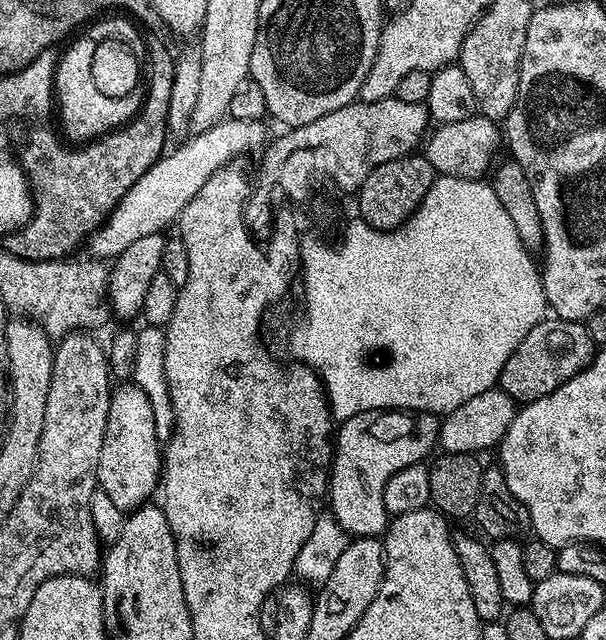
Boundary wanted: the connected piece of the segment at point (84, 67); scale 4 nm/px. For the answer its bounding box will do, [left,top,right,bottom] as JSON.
[54,42,144,142]

